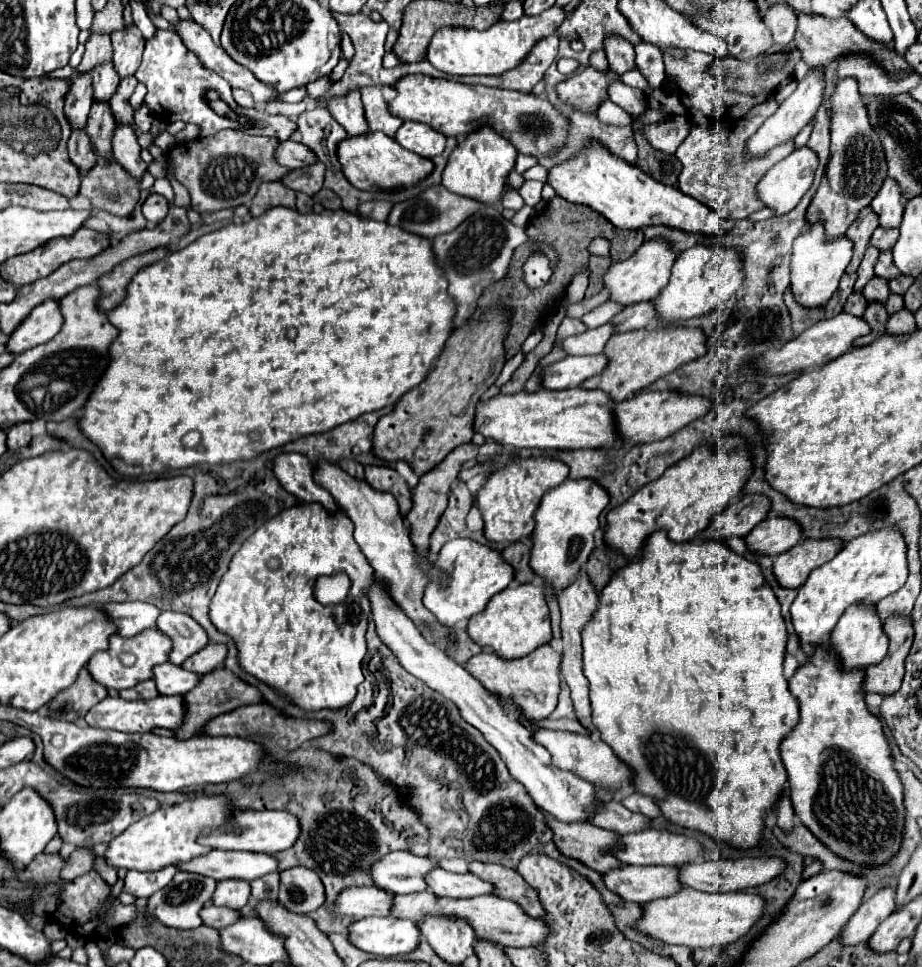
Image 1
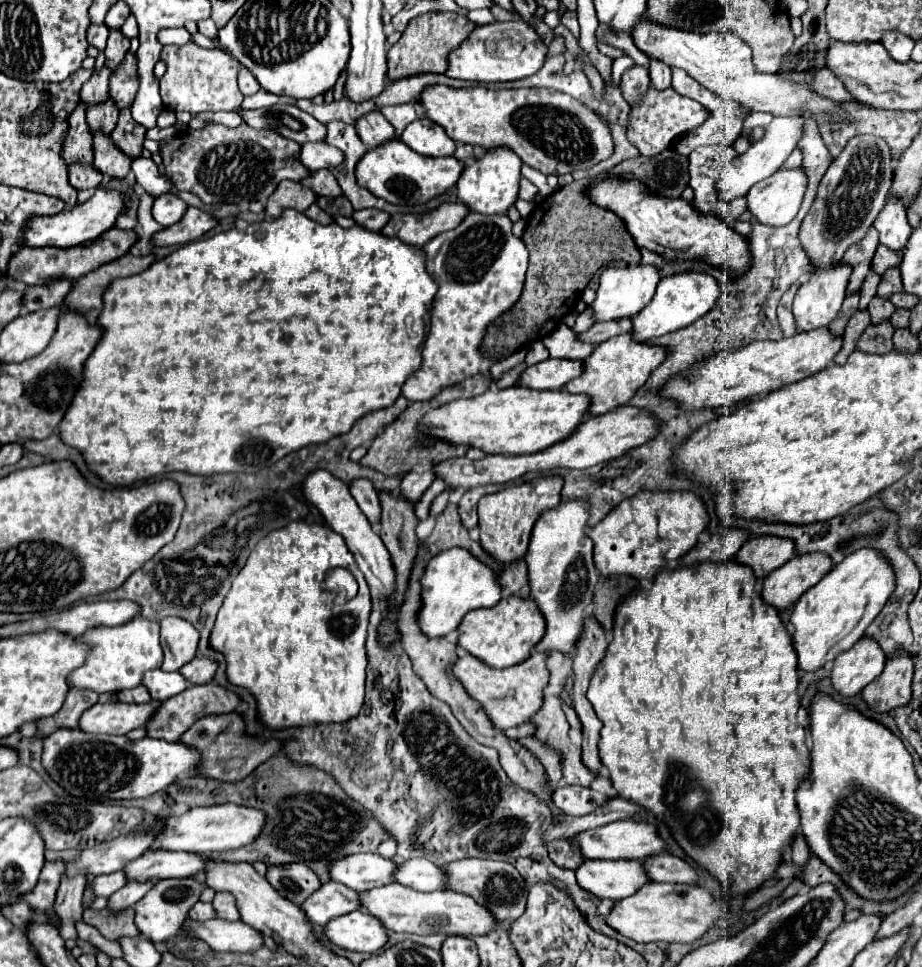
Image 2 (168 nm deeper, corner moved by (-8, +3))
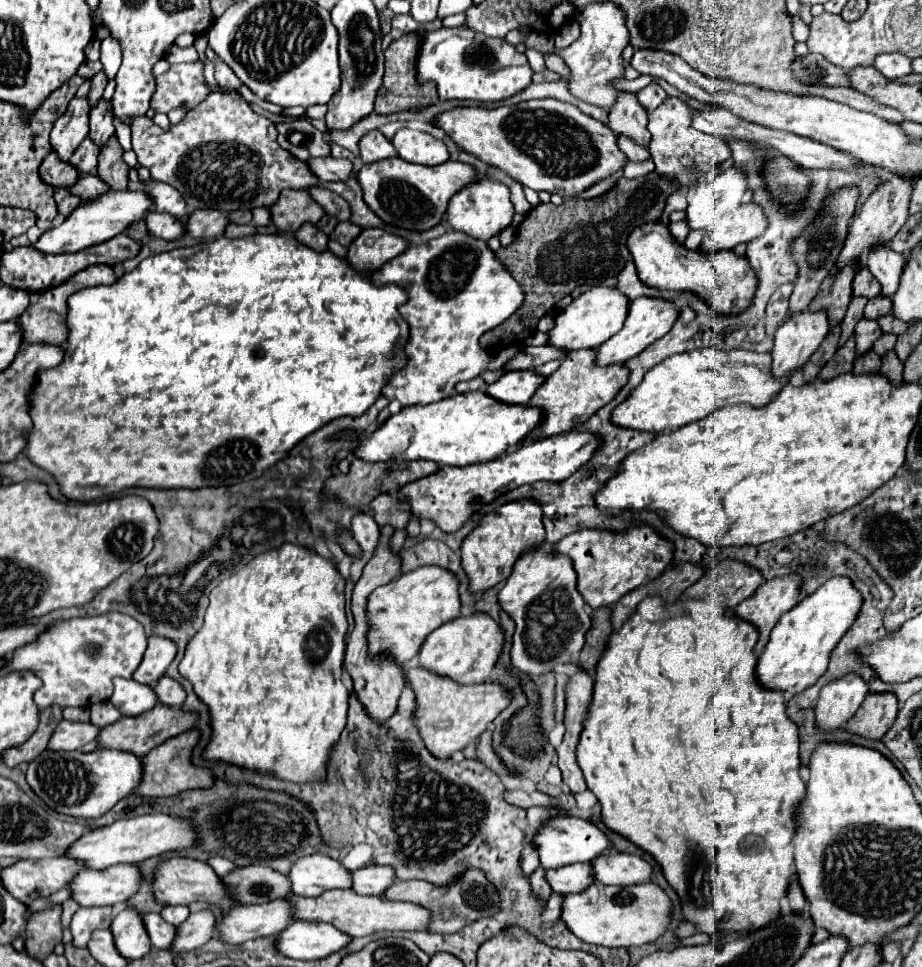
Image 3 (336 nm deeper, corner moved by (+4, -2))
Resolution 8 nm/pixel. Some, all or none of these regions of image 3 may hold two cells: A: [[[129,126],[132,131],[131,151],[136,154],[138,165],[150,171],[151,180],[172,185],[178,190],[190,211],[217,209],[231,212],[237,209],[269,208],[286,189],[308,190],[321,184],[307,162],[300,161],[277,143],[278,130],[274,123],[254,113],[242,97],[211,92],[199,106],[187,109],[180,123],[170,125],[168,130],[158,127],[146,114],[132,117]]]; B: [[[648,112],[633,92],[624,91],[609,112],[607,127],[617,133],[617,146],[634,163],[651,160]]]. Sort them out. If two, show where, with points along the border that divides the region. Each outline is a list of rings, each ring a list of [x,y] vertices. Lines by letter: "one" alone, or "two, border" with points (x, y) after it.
A: one
B: two, border (617, 135), (623, 134), (648, 150)

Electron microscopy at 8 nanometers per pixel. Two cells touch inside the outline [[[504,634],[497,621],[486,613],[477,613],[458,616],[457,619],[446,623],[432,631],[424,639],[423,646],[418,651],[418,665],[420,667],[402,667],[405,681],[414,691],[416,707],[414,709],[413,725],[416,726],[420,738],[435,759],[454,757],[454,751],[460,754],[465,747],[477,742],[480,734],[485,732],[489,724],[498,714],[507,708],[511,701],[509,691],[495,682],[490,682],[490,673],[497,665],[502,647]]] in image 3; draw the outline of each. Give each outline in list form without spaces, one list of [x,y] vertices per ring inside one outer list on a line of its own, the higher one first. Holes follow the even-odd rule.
[[[473,611],[432,631],[420,646],[418,665],[459,685],[477,685],[490,681],[490,673],[497,665],[503,644],[504,634],[498,622],[486,613]]]
[[[416,665],[402,667],[402,673],[414,691],[416,707],[413,725],[435,759],[454,757],[454,751],[460,754],[468,744],[477,742],[480,734],[487,730],[489,724],[511,701],[509,691],[495,682],[459,685],[447,677],[439,677]]]

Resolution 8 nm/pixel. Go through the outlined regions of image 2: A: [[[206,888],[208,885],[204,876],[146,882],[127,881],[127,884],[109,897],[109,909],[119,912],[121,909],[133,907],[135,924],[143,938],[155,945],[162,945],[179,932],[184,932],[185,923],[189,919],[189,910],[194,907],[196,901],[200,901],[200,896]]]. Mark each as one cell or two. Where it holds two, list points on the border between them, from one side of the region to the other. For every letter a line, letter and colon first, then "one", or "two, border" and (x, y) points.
A: two, border (156, 881), (145, 894), (133, 907)

